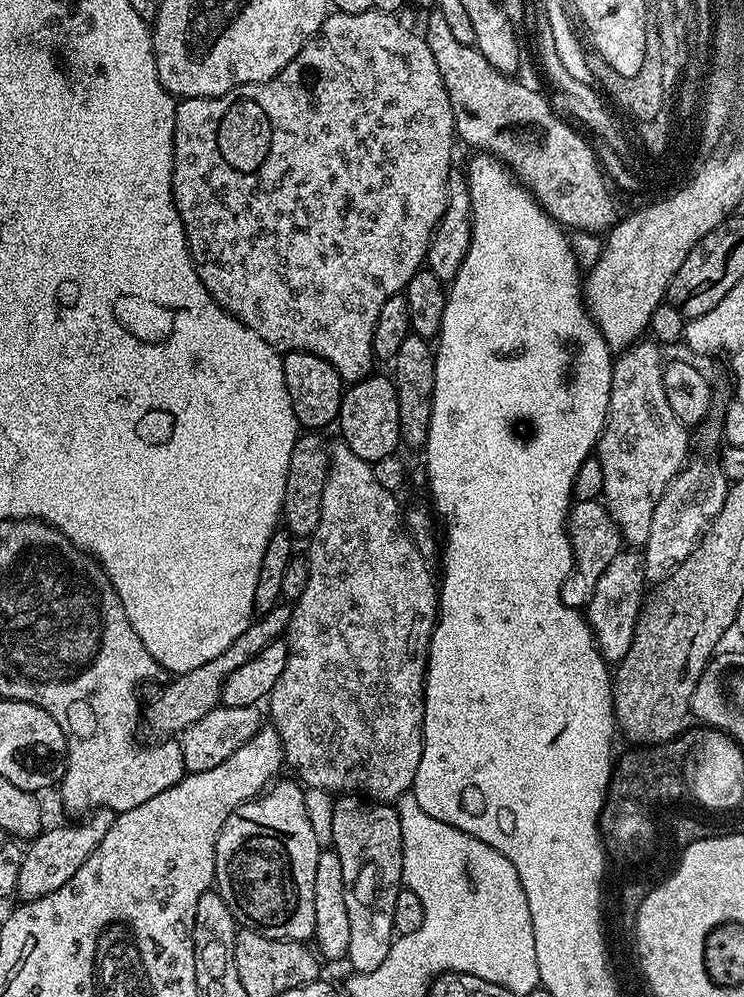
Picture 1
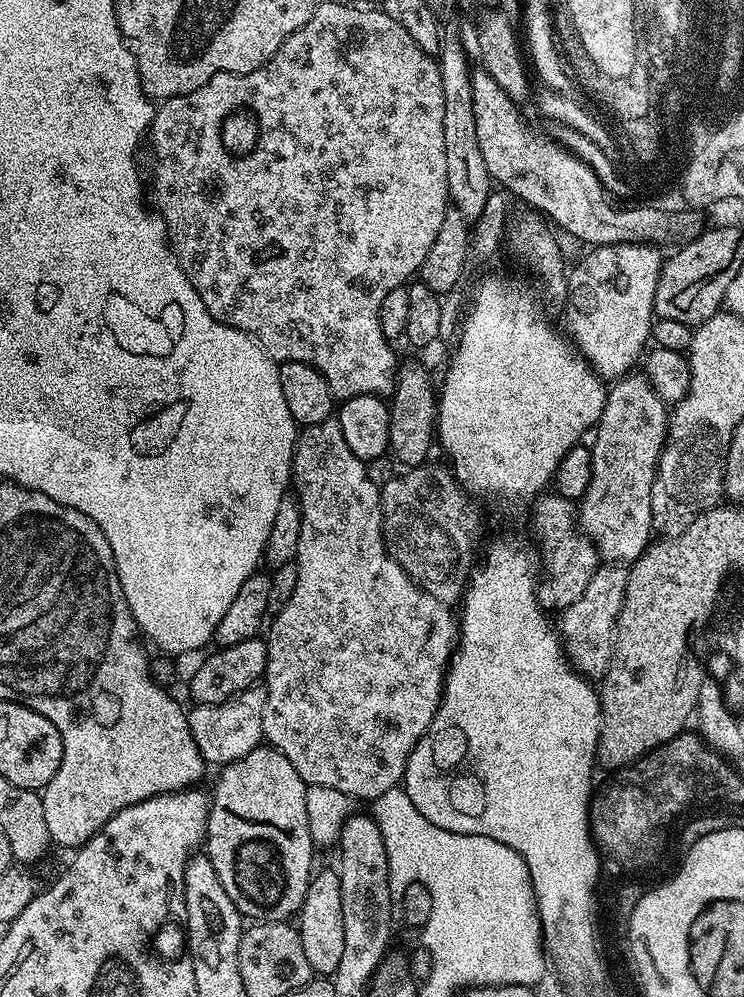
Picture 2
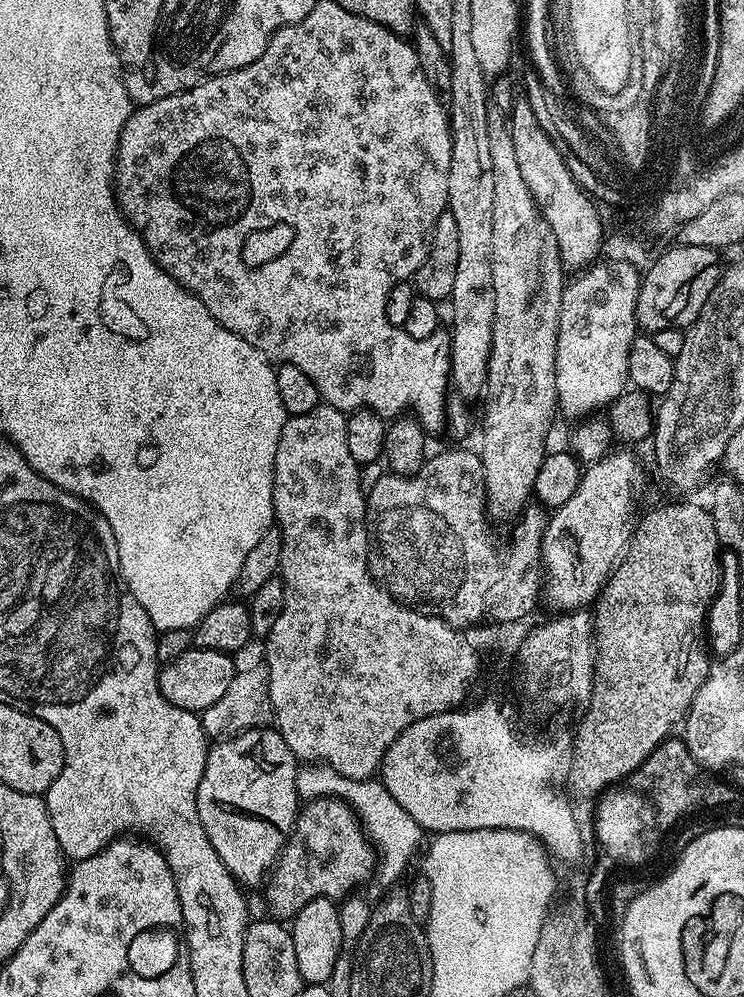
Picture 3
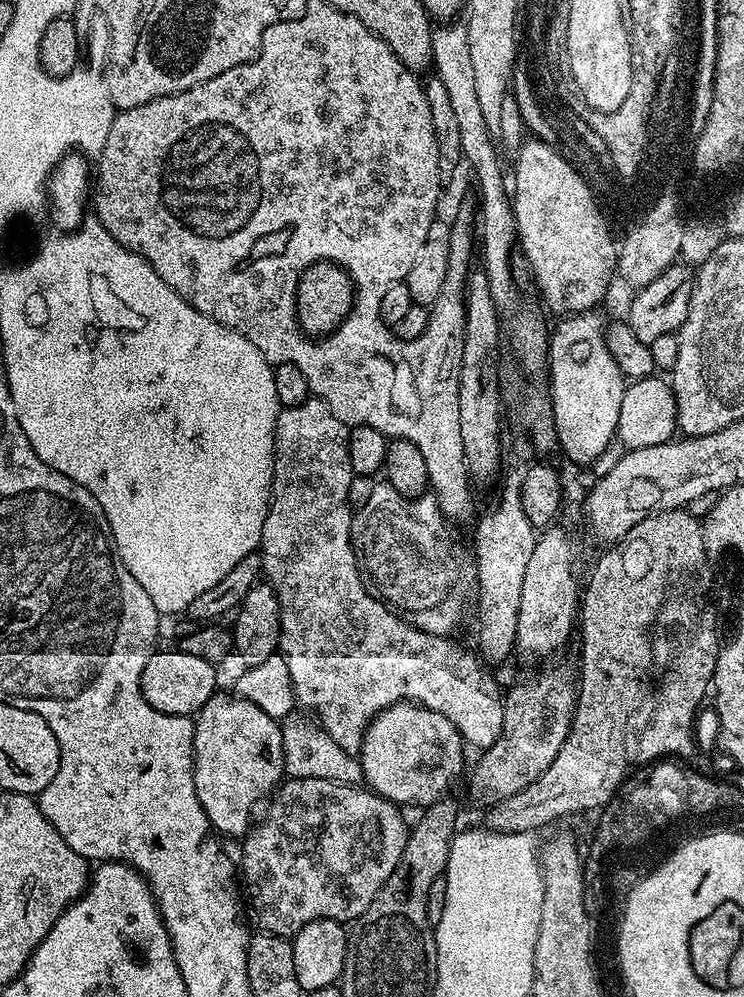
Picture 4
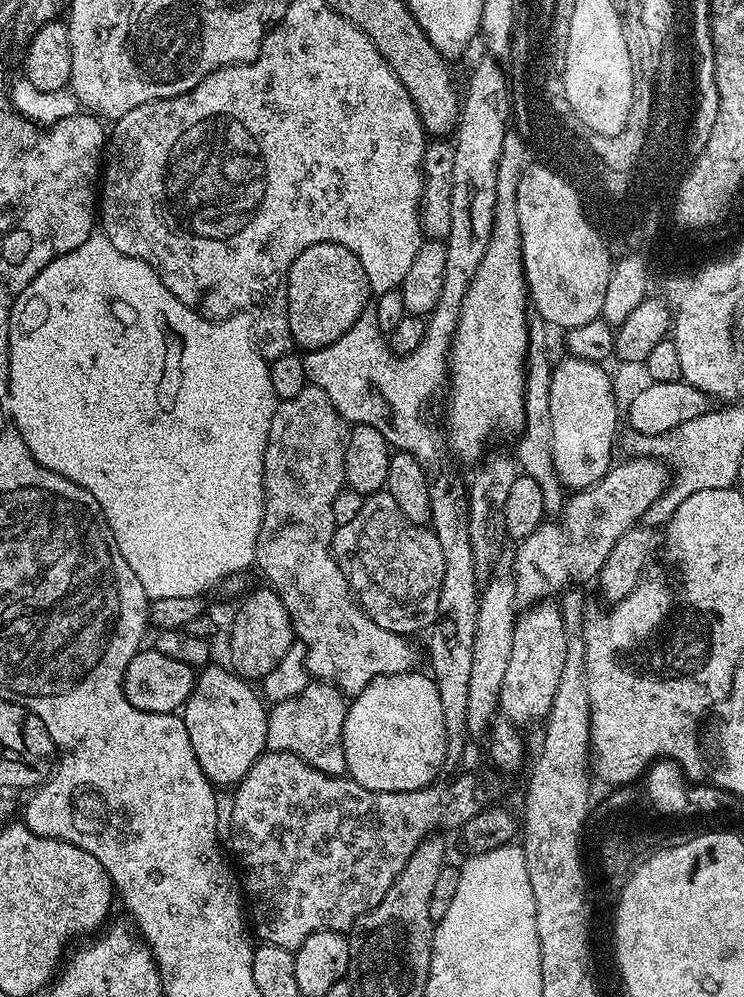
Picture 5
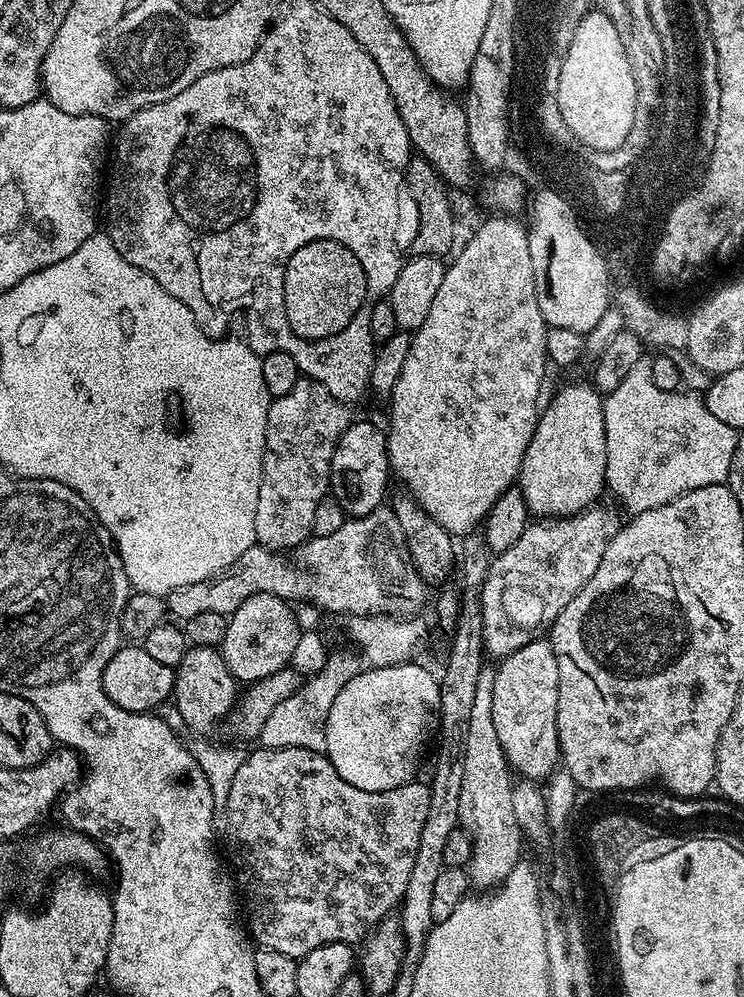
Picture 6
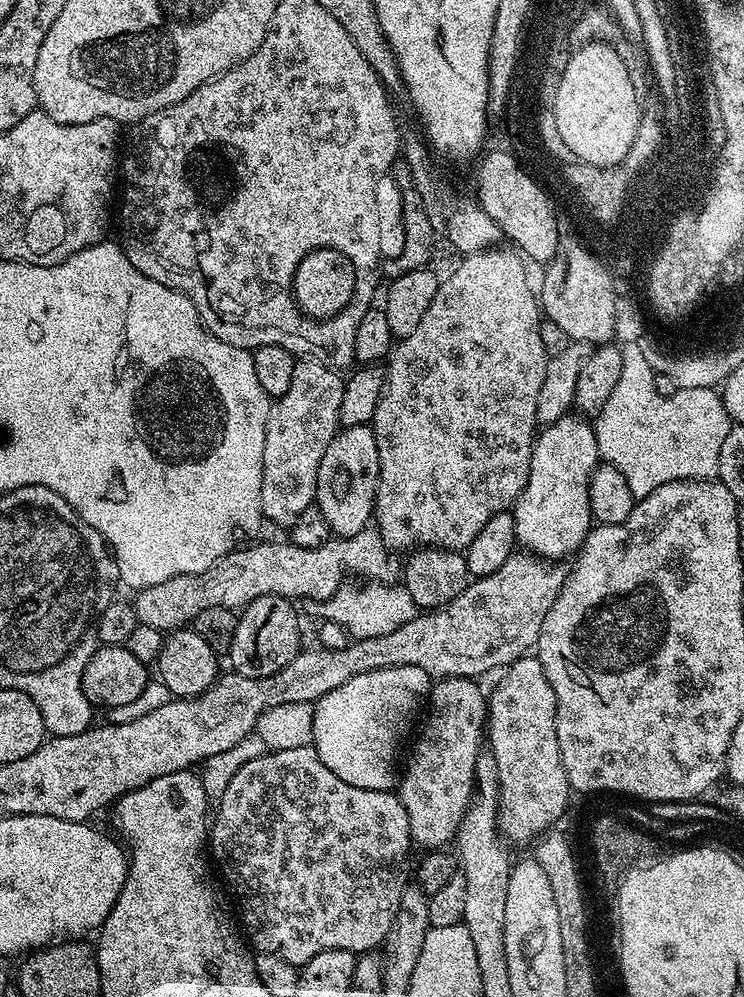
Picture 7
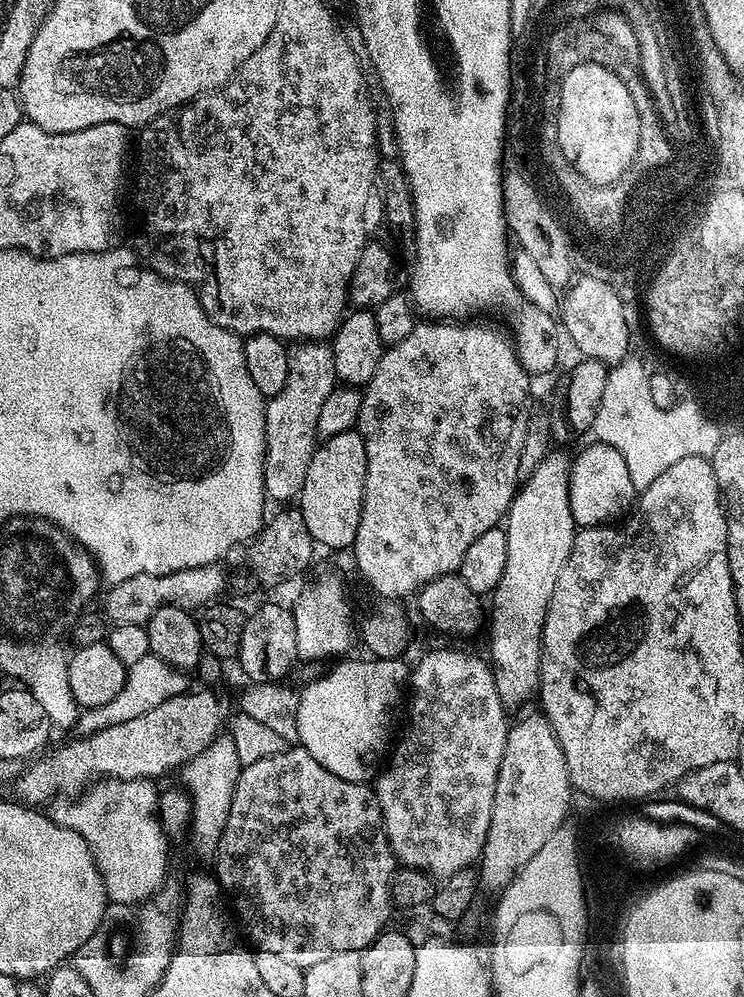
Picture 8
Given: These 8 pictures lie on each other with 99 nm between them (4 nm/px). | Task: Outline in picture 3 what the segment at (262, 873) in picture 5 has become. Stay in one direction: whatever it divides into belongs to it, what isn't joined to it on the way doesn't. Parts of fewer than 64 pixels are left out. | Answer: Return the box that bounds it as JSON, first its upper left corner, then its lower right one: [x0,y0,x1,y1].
[268,800,377,918]

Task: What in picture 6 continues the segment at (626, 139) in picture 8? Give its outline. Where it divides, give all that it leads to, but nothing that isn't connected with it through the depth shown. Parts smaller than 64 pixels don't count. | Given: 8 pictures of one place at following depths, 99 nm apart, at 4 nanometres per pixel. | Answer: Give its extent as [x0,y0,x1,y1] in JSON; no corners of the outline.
[560,10,634,151]

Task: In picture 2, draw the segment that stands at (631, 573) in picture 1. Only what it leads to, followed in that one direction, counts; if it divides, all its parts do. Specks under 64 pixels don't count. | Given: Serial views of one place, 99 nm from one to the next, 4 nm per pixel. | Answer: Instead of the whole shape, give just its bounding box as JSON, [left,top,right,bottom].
[558,563,628,682]

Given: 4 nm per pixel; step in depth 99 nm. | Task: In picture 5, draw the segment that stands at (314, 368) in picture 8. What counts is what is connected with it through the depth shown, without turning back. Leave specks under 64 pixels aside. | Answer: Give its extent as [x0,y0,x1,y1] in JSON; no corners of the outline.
[255,388,417,697]

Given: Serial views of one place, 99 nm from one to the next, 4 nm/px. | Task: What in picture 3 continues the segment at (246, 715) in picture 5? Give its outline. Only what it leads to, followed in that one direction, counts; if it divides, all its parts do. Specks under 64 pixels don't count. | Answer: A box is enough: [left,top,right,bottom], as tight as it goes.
[198,726,302,889]

